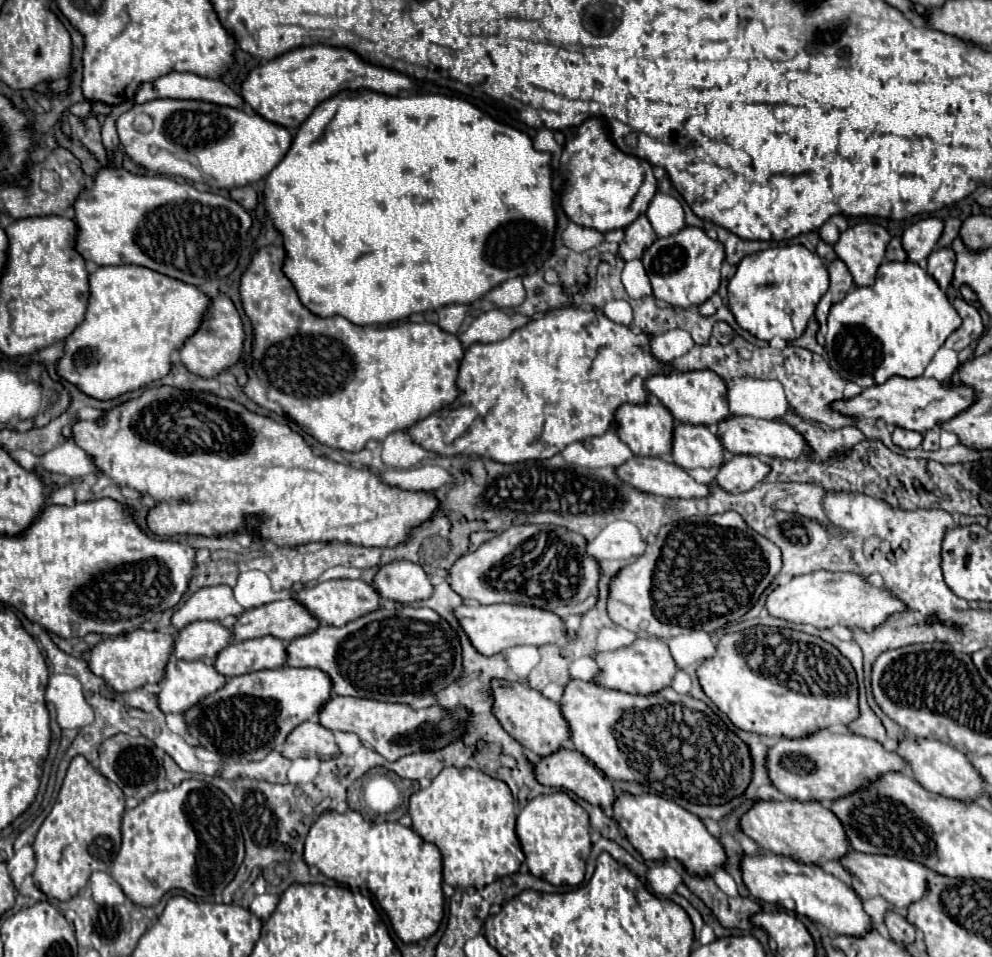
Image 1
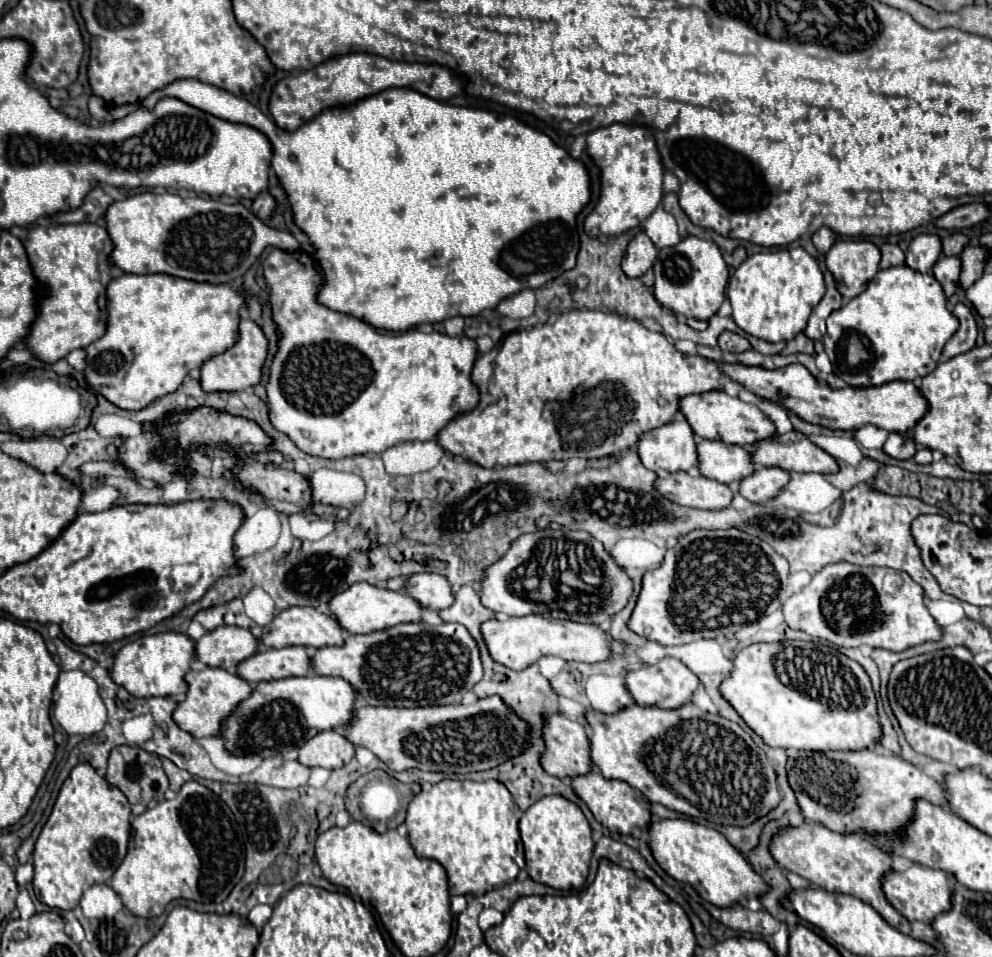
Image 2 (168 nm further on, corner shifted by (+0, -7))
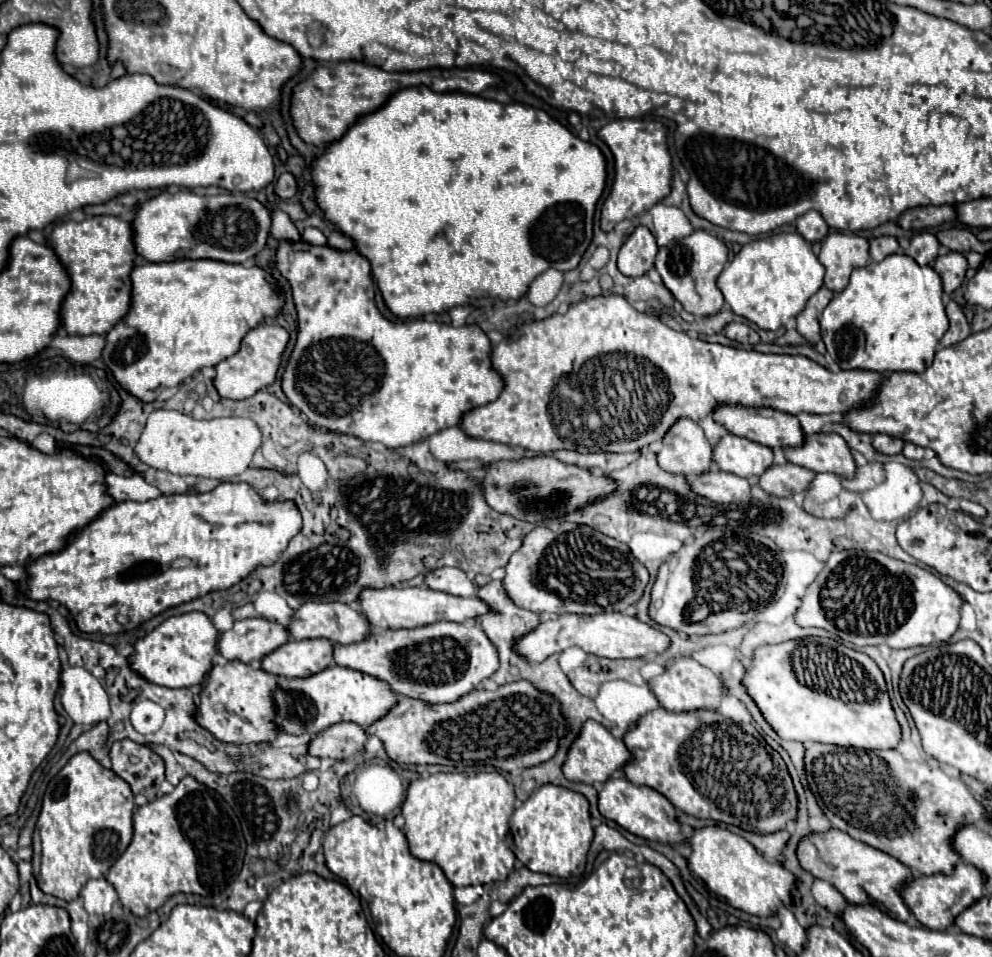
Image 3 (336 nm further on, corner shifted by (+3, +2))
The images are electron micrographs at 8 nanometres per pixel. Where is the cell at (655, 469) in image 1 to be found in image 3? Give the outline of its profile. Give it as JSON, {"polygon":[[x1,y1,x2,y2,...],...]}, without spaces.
{"polygon":[[716,467,698,477,688,477,688,485,696,495,706,497,718,505,738,505,750,499,750,485,746,479,718,471]]}

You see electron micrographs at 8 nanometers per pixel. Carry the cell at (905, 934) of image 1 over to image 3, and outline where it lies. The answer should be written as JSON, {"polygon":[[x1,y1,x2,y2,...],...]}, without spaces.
{"polygon":[[830,829,824,833,804,835,798,843,796,855,802,869,810,871,816,879,824,879,830,885,834,885,844,895,846,901,862,903,858,899,858,893,866,891,868,899,878,907,882,905,882,909,892,919,908,921,910,911,900,897,900,887,904,885,904,881,910,881,912,875,906,865,902,865,898,859,890,857,888,853,882,853,880,849,874,849,862,841,852,839,848,833,840,829]]}

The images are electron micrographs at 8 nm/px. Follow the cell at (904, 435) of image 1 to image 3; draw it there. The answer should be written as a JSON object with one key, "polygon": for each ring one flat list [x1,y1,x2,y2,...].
{"polygon":[[878,433,874,435,874,449,884,453,884,455,896,455,896,453,902,453,902,447,904,447,904,441,898,439,898,437,890,437,890,435,884,435,884,433]]}

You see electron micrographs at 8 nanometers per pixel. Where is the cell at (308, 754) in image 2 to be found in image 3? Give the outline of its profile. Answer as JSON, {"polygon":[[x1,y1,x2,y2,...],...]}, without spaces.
{"polygon":[[336,723,322,733,318,733,308,747,308,753,314,757,346,759,354,753,360,753,366,741,366,731,354,723]]}

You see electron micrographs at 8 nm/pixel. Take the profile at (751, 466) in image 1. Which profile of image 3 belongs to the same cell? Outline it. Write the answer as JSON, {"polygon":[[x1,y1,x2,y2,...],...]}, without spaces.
{"polygon":[[786,463,786,465,772,465,758,477,758,487,774,497,790,497,794,493,806,491,806,485,814,479,810,469]]}

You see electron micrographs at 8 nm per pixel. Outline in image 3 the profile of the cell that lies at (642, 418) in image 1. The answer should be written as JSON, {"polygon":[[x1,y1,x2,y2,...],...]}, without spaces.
{"polygon":[[678,419,666,431,656,457,658,465,670,473,702,475,712,465,712,445,696,421]]}

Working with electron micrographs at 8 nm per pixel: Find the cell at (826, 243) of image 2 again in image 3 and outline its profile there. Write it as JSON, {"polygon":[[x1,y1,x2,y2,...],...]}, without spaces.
{"polygon":[[810,211,796,219,796,229,800,235,780,233,744,245,720,277,720,291,732,311,760,329,778,331,806,307,810,295,824,283,824,265,806,241,822,241,828,235,826,221,818,211]]}

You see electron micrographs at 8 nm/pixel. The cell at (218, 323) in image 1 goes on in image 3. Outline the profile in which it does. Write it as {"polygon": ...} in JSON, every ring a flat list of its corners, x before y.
{"polygon":[[264,321,258,327,250,329,246,337,242,339,238,353,220,361,214,367,216,369,216,377,214,377,216,391,228,399,246,399,246,397,252,397,258,389,264,389,266,385,274,383,276,369,278,369,286,343,288,343,288,333,280,325,274,325,272,321]]}

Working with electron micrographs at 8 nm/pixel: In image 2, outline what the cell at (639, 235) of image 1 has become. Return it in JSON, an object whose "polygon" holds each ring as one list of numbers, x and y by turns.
{"polygon":[[639,232,627,246,623,258,623,272,629,278,639,278,653,268,655,258,657,258,657,248,653,246,651,238,645,232]]}

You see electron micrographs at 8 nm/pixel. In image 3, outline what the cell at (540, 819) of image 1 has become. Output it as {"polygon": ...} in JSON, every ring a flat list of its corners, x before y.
{"polygon":[[552,783,542,785,514,811,510,829,514,837,514,853,530,871,562,879,584,873,586,855,594,837,588,799,584,795]]}

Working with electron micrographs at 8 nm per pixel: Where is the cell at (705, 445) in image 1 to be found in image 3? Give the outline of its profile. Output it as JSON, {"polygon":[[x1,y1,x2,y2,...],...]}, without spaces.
{"polygon":[[724,435,714,447,714,463,720,471,738,477,760,477,772,465,772,451,760,443,736,435]]}

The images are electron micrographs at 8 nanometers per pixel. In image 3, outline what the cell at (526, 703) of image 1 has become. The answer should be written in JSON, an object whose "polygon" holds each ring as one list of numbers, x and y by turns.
{"polygon":[[586,721,582,725,580,737,574,739,574,743,568,749,566,761,562,765,562,773,570,781,584,781,584,783,604,783,608,777,612,777,622,765,630,759,628,749,622,745,618,737,612,737,612,733,602,727,596,721]]}

